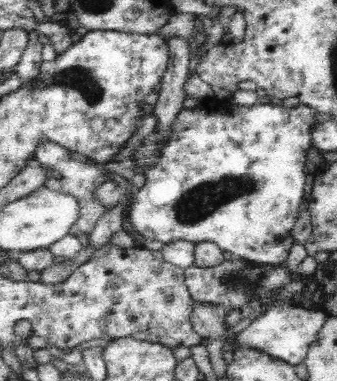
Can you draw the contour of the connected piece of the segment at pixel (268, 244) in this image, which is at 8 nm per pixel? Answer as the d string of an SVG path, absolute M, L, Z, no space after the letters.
M232 100L204 101L195 108L184 108L176 119L174 135L170 143L164 147L160 159L146 173L146 183L138 190L136 202L128 213L128 227L136 235L144 237L147 241L157 240L166 244L170 241L184 239L190 242L212 241L224 252L245 257L256 262L268 262L268 264L282 264L286 261L290 247L295 243L292 237L284 237L288 234L296 221L300 203L304 197L305 175L303 173L305 156L309 141L309 127L316 121L316 113L308 106L287 108L275 104L256 104L254 107L238 107Z

